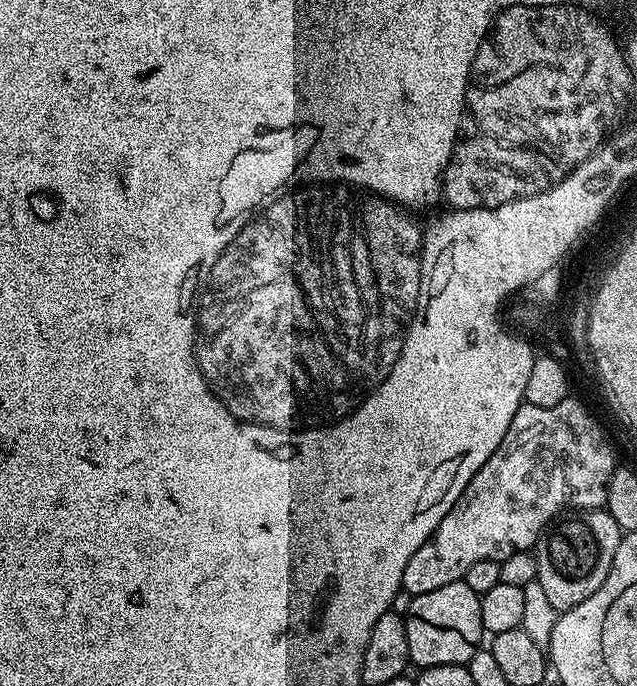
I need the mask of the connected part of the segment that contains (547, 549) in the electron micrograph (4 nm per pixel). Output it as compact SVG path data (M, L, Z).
M604 508L565 511L544 529L534 549L538 562L536 583L546 590L557 613L567 612L569 608L578 606L578 602L586 602L586 598L606 582L614 554L618 554L621 535L618 522L614 522Z

